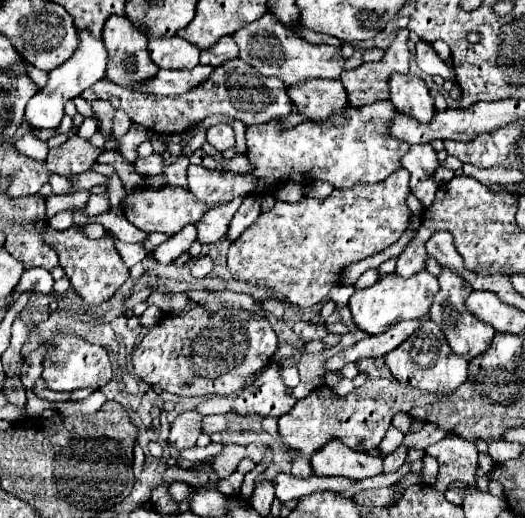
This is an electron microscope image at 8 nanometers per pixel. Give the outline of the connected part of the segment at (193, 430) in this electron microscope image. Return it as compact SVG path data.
M186 411L186 413L178 415L178 419L176 419L176 421L172 423L172 427L170 427L168 443L170 443L174 449L194 447L198 435L202 433L200 421L202 421L202 415L196 413L196 411Z

